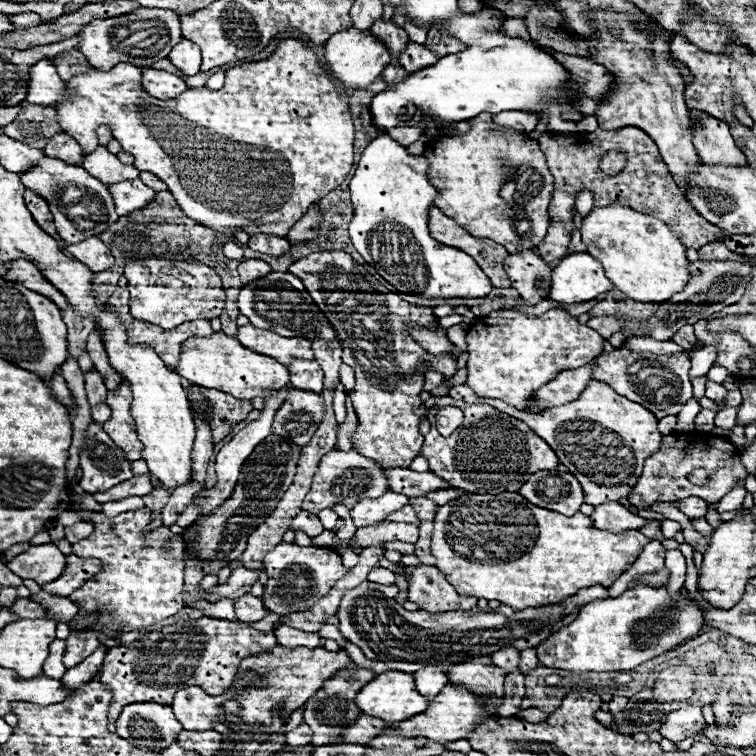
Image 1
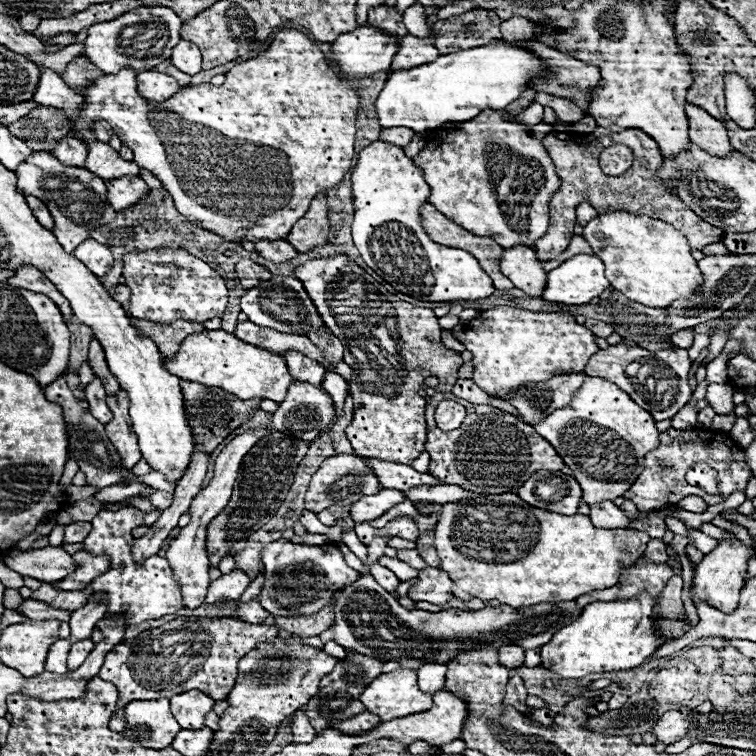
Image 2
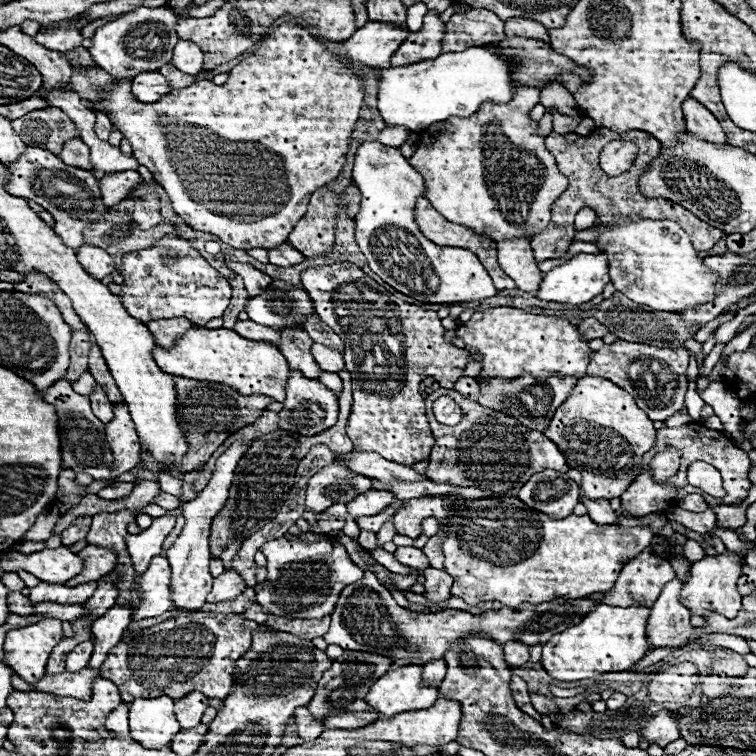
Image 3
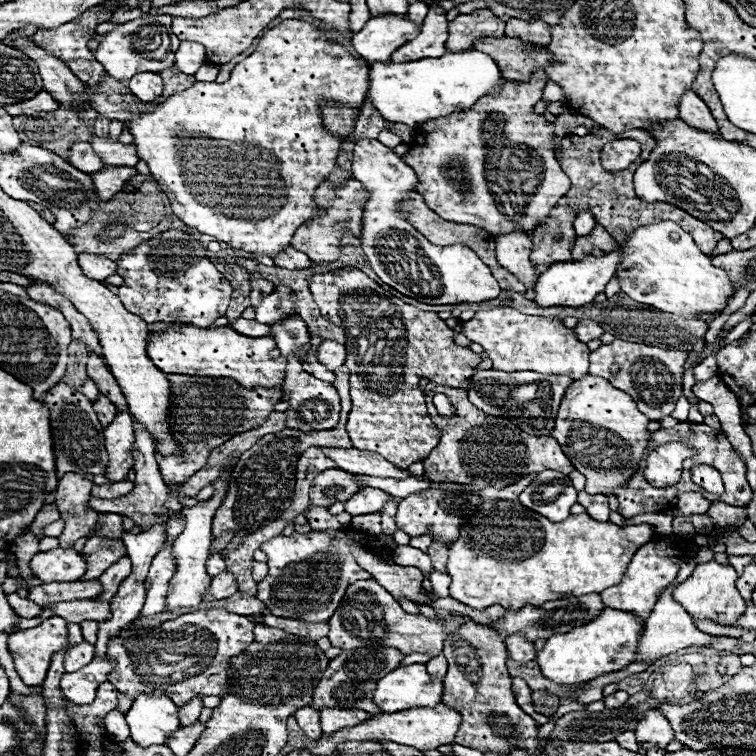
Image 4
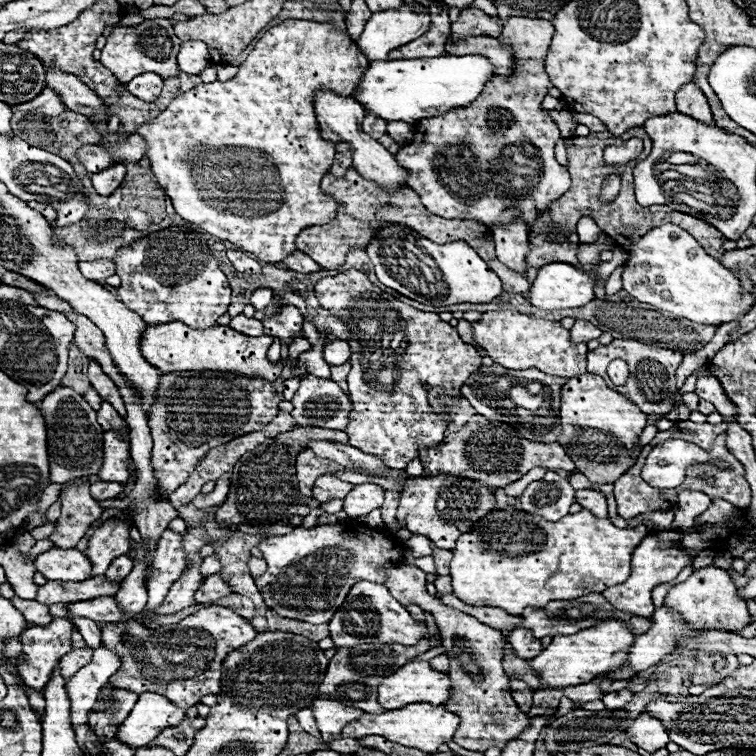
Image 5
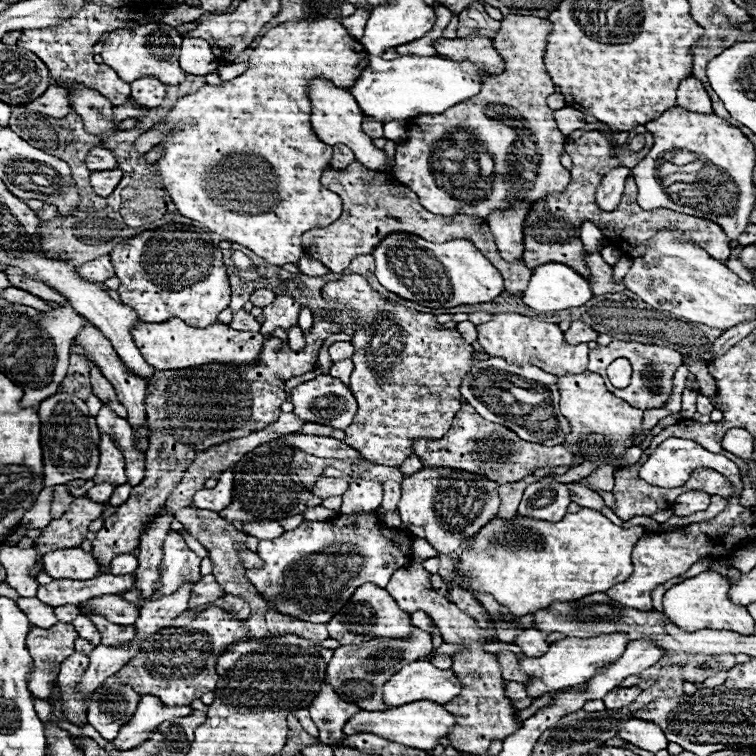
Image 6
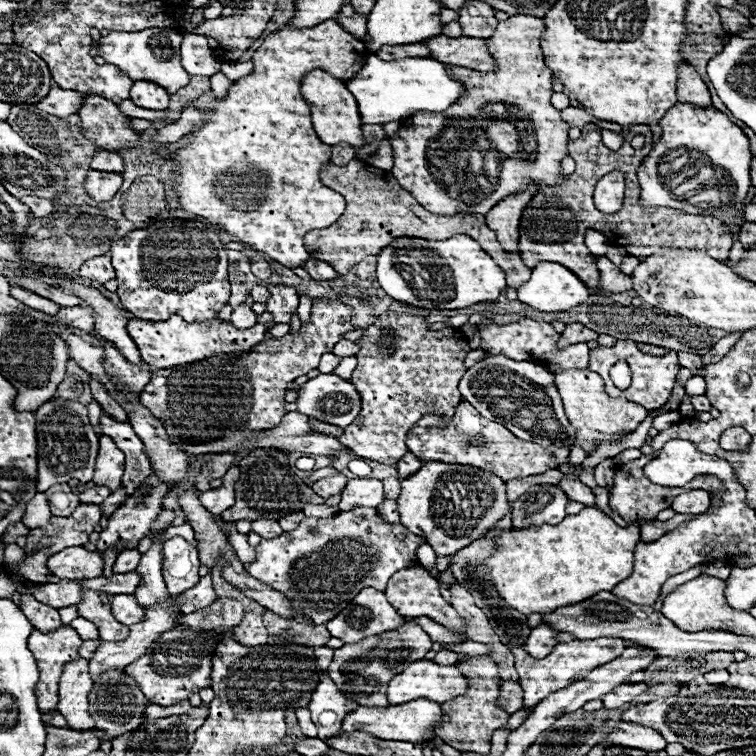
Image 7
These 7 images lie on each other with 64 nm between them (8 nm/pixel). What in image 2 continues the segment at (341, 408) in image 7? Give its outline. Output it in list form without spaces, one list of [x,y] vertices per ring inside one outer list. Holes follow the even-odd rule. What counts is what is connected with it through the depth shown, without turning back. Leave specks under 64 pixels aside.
[[[294,382],[288,396],[272,414],[274,430],[290,432],[304,442],[312,442],[334,420],[332,398],[312,384]]]

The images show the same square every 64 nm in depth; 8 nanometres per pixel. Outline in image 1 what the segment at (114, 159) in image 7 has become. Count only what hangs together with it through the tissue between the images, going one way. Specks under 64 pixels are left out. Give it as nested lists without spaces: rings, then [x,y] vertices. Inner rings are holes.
[[[56,134],[54,138],[50,138],[50,142],[44,148],[44,154],[50,156],[50,158],[70,162],[70,164],[82,162],[82,148],[68,134]]]

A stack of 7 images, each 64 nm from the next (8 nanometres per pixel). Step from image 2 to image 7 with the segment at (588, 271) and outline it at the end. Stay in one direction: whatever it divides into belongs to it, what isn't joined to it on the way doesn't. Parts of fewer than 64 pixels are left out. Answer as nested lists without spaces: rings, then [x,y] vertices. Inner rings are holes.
[[[540,262],[532,278],[518,288],[518,300],[540,312],[564,312],[588,300],[590,290],[566,266]]]

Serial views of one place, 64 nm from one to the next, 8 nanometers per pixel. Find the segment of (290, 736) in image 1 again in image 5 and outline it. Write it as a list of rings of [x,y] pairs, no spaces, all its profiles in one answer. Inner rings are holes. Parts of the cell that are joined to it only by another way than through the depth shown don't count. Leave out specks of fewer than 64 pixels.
[[[310,708],[298,710],[298,712],[296,712],[296,718],[298,718],[300,726],[304,728],[304,732],[308,732],[308,734],[320,738],[320,730],[318,730],[318,726],[316,726],[316,722],[314,722],[314,714],[312,714]]]

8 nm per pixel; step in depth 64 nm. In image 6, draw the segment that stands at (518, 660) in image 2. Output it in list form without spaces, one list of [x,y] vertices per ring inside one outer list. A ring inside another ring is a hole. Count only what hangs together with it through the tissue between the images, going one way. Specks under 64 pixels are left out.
[[[528,628],[522,630],[522,634],[518,634],[518,638],[514,640],[514,644],[520,646],[522,654],[526,654],[528,658],[538,658],[548,650],[548,642],[546,642],[546,634],[538,632],[536,628]]]

